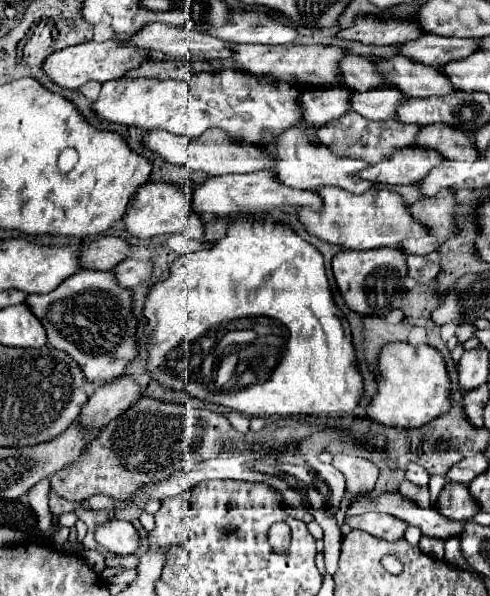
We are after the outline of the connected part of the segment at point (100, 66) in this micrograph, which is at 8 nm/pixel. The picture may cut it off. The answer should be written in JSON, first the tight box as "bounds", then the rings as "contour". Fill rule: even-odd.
{"bounds":[42,39,162,89],"contour":[[[110,39],[110,41],[104,41],[104,43],[86,41],[86,43],[80,43],[80,45],[74,45],[74,47],[64,47],[60,51],[54,51],[52,55],[48,55],[42,61],[42,71],[60,87],[80,89],[86,81],[106,83],[106,81],[112,81],[112,79],[120,79],[126,71],[138,67],[144,57],[160,59],[162,55],[148,53],[148,51],[138,53],[136,49],[128,47],[126,43],[120,43],[118,39]]]}

